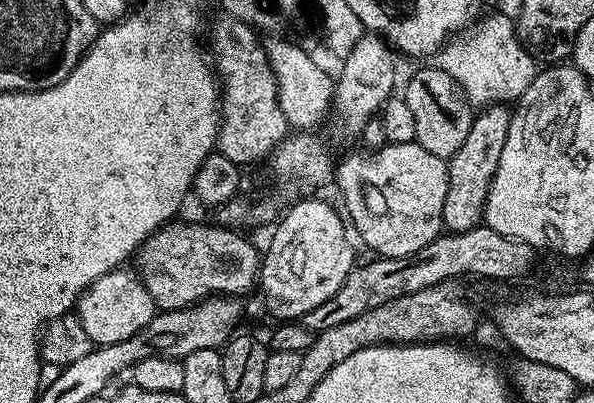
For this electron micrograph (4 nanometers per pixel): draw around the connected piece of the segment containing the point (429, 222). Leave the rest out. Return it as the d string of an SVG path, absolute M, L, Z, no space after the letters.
M387 143L384 148L370 151L368 155L345 156L335 164L335 187L341 191L345 203L344 215L352 231L361 235L361 240L378 257L403 258L423 250L437 236L442 235L443 201L447 198L449 165L423 146Z

